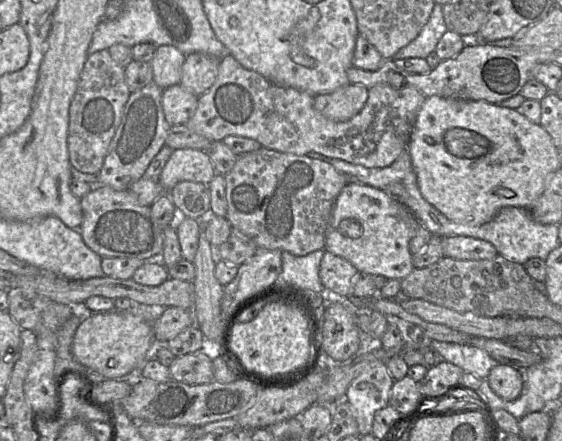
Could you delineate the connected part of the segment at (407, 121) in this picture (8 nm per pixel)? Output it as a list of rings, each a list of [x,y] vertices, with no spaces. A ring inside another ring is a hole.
[[[230,54],[220,59],[212,87],[198,98],[194,115],[186,123],[211,142],[241,136],[259,142],[266,149],[306,156],[316,152],[366,168],[385,168],[407,151],[408,141],[425,98],[413,87],[393,88],[378,84],[368,89],[363,109],[347,121],[325,118],[314,108],[314,96],[276,85],[262,75],[244,68]]]

